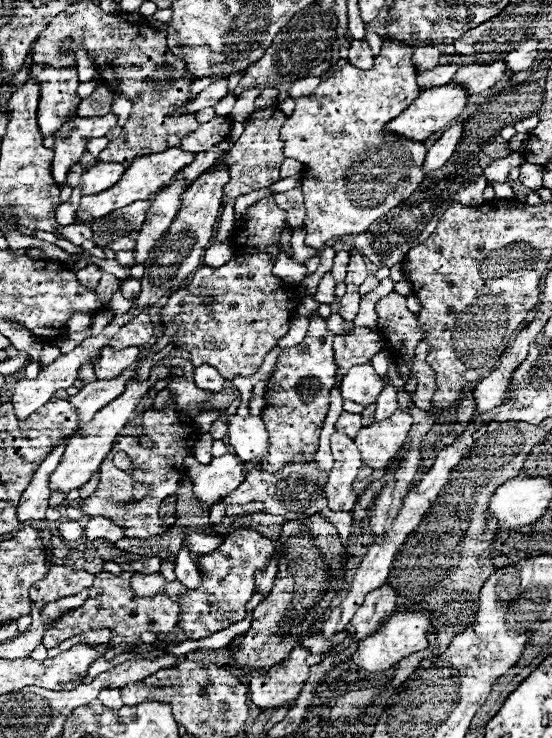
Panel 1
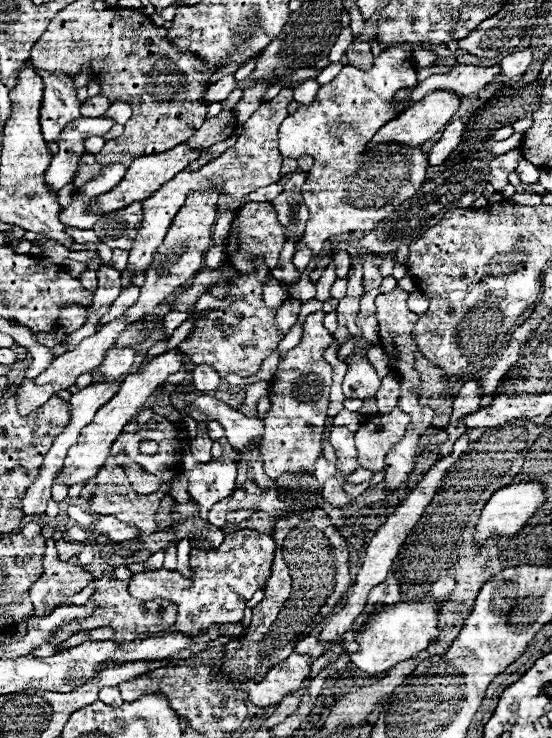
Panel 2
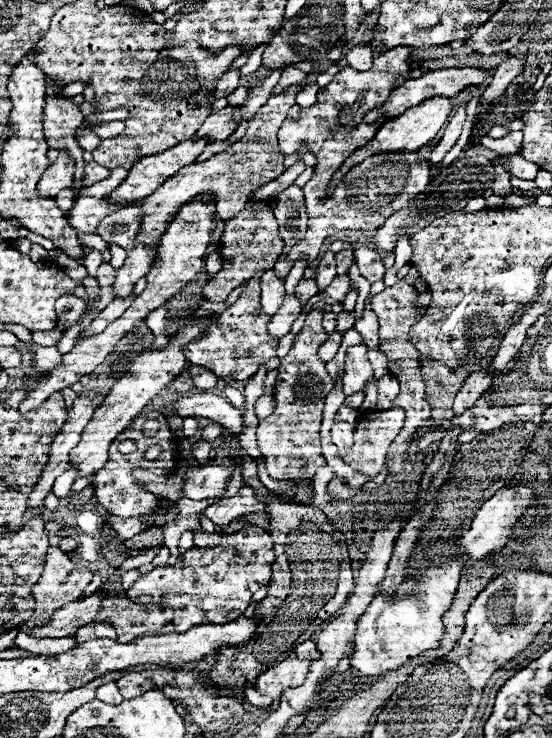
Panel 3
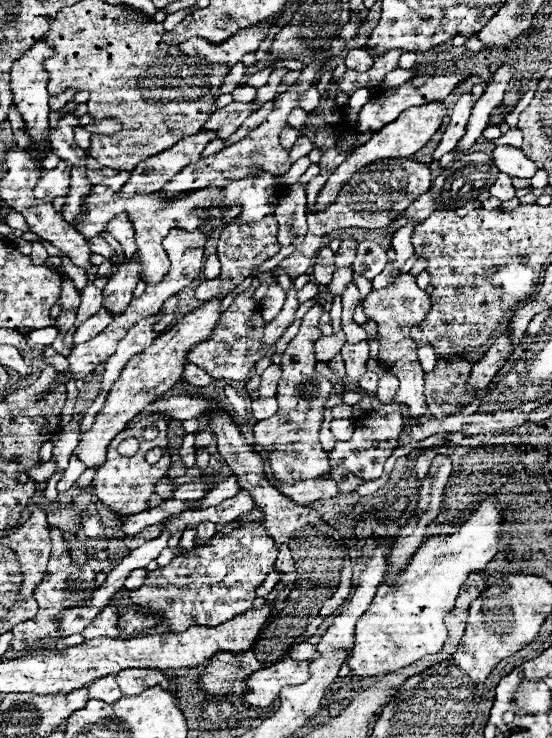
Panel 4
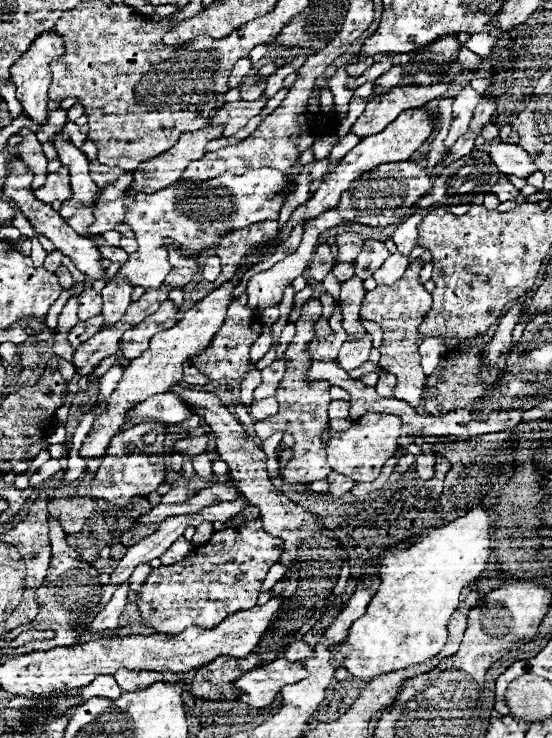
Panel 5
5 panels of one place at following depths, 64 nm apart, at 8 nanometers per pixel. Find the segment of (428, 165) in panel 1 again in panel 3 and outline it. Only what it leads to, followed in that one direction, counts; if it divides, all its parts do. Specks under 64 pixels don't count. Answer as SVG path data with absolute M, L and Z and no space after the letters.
M460 106L460 108L456 110L456 114L450 118L450 124L446 124L442 140L434 146L434 150L432 150L432 154L430 154L430 162L432 162L432 164L440 164L440 162L444 160L446 152L456 144L464 120L466 120L466 108Z

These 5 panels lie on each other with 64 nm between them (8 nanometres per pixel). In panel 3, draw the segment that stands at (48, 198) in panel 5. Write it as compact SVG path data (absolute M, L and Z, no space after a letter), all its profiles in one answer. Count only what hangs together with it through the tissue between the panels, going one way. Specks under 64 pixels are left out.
M62 150L56 158L54 164L50 164L46 168L46 172L42 174L40 182L38 182L38 192L40 194L50 194L56 196L60 190L70 188L74 182L74 160L70 158L70 154L66 150Z

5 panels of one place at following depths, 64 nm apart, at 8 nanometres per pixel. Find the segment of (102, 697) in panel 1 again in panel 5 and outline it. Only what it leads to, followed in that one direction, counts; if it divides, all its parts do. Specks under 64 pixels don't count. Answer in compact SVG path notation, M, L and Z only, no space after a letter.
M102 676L102 678L96 678L90 686L84 686L82 688L82 698L84 700L90 700L90 698L108 698L108 700L114 700L122 694L122 690L118 688L114 676Z

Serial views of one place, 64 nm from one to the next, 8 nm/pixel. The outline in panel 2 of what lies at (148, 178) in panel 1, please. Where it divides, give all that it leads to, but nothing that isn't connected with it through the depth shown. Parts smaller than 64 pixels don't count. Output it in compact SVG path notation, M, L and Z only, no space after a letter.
M178 144L178 146L174 146L174 148L170 148L170 150L162 152L162 154L150 154L150 156L140 156L140 158L136 158L136 160L130 164L130 168L128 168L126 176L122 178L122 182L120 182L118 186L114 186L110 192L100 194L98 198L92 198L90 204L88 204L88 210L102 216L102 214L110 214L110 212L114 212L114 210L120 210L120 208L132 204L132 202L150 198L162 184L166 184L168 180L172 180L172 178L174 178L178 172L182 172L194 158L198 158L198 154L200 154L198 150L190 150L186 144Z

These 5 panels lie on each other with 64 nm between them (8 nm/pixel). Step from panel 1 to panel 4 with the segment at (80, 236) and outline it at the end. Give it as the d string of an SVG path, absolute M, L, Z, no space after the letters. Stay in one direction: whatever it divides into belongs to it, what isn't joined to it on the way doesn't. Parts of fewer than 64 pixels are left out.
M102 236L88 238L88 242L90 242L90 250L92 250L94 254L102 254L102 256L106 256L106 258L112 258L112 256L114 256L112 246L110 246Z

